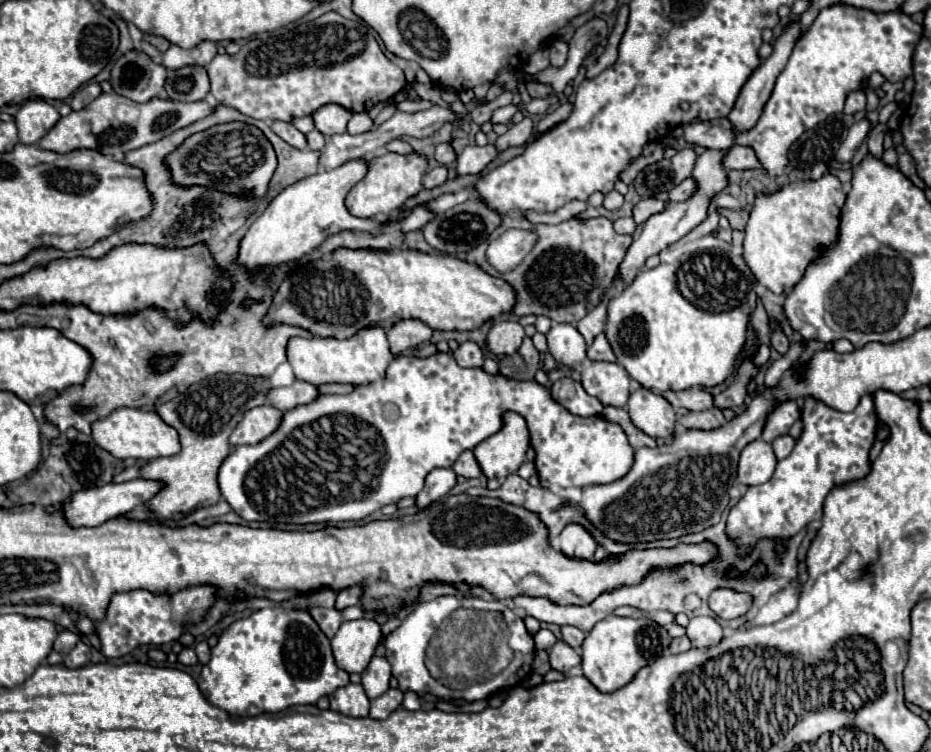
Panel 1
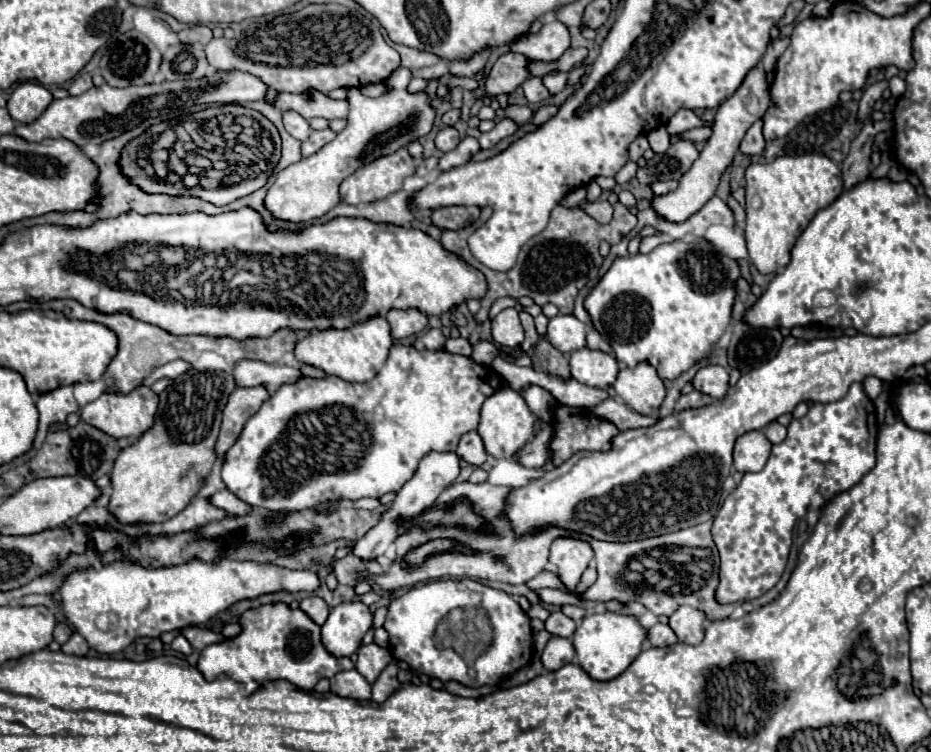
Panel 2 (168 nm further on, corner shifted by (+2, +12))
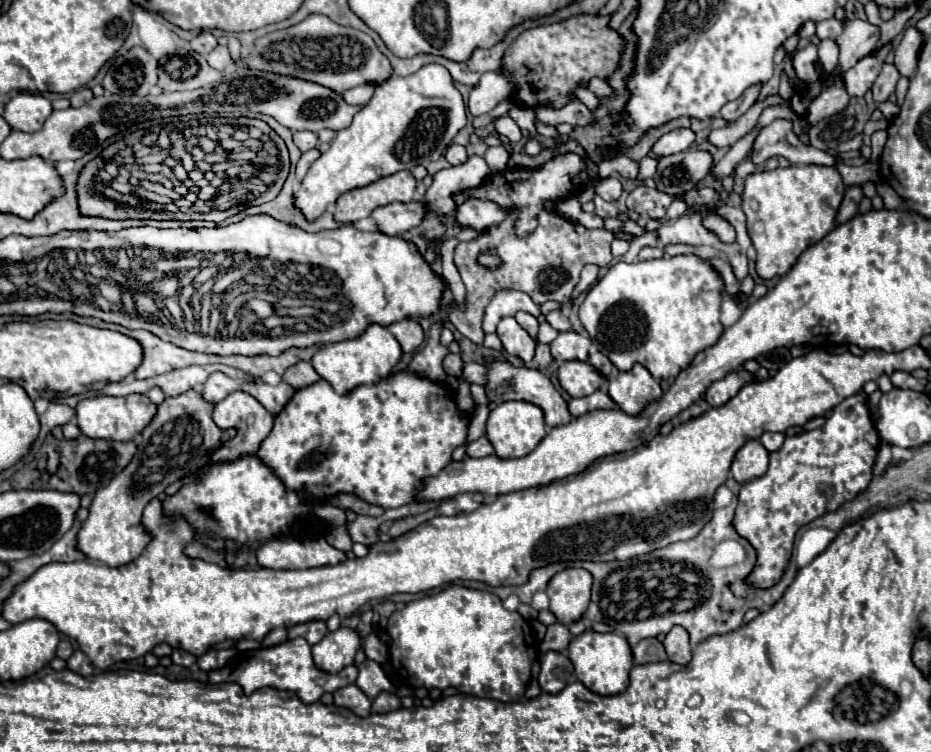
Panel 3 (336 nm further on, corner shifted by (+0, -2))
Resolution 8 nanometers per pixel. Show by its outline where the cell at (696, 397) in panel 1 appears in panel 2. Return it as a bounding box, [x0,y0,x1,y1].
[694,365,728,399]

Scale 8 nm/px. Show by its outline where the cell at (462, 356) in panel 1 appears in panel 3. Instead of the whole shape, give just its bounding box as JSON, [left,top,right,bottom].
[444,355,464,377]

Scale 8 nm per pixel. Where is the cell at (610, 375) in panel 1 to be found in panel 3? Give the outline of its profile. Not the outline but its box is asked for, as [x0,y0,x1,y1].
[556,361,606,397]

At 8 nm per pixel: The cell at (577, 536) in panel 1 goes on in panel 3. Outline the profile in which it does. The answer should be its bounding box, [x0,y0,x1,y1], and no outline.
[546,567,592,625]

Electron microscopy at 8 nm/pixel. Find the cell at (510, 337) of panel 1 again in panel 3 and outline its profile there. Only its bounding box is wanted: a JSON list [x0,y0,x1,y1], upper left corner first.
[496,317,536,363]

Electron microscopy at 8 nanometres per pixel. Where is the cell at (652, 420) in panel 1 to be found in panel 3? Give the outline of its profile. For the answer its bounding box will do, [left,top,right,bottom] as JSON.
[608,365,662,415]

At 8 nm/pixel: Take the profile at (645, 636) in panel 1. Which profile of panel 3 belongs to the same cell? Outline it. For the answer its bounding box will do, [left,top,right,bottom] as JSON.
[568,631,634,695]

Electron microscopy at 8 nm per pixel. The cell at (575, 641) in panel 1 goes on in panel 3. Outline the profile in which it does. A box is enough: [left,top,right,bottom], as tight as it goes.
[540,623,572,653]

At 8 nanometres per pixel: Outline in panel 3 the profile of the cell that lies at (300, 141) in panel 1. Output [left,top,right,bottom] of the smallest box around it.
[294,131,318,151]

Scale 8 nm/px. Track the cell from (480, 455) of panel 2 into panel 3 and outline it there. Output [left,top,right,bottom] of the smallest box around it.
[466,437,494,459]

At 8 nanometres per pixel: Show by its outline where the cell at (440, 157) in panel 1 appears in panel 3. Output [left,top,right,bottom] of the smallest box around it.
[446,145,466,165]

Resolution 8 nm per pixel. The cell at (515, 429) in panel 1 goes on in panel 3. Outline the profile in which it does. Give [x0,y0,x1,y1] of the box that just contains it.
[486,401,546,459]

